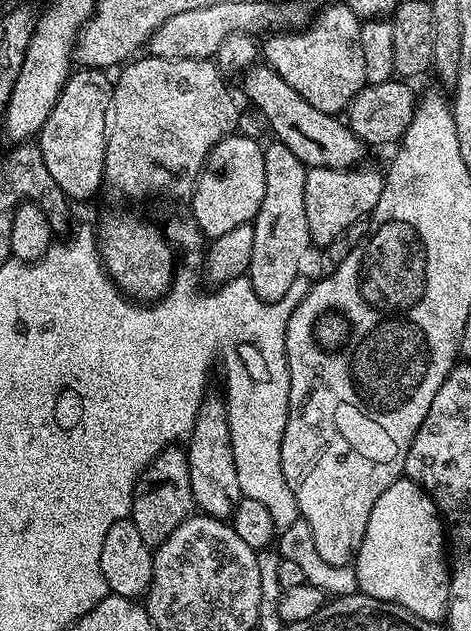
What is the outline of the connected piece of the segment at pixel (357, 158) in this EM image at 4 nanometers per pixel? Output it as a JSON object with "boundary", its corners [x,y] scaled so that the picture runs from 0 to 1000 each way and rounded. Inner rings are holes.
{"boundary":[[[539,101],[518,113],[512,136],[529,154],[527,166],[567,184],[571,204],[586,223],[609,228],[626,247],[650,266],[703,266],[705,269],[745,269],[769,261],[779,242],[775,227],[741,206],[739,198],[718,182],[677,177],[677,171],[660,171],[609,127],[592,120],[569,101]]]}

